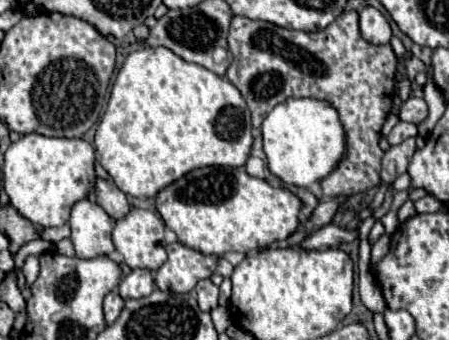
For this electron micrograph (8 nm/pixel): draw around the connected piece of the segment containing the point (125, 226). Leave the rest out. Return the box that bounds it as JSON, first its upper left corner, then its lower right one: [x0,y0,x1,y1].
[113,207,167,271]

